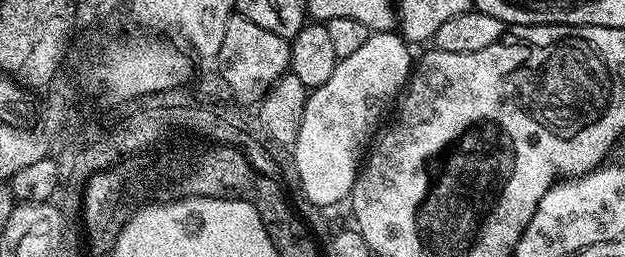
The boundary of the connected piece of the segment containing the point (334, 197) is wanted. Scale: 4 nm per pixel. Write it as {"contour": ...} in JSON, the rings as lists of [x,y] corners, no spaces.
{"contour":[[[395,31],[372,32],[355,54],[337,63],[329,80],[309,91],[302,126],[290,153],[296,159],[298,188],[300,184],[310,203],[328,208],[351,197],[358,173],[356,156],[365,155],[368,139],[377,135],[376,127],[392,96],[399,97],[409,82],[414,56],[408,51],[404,37]]]}

